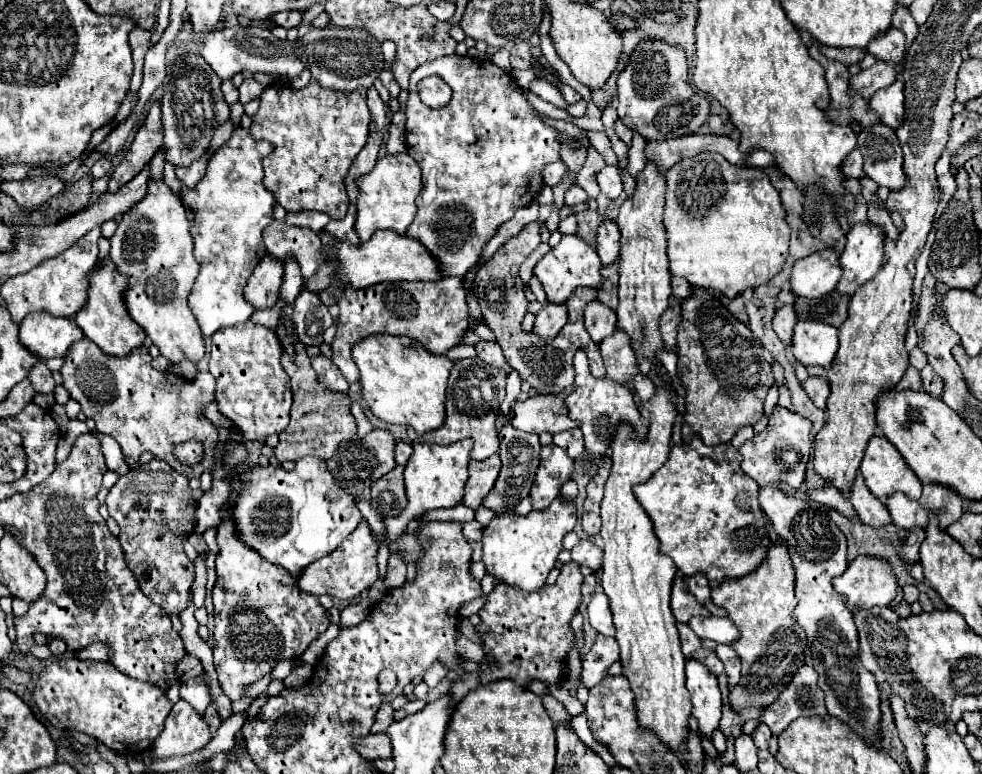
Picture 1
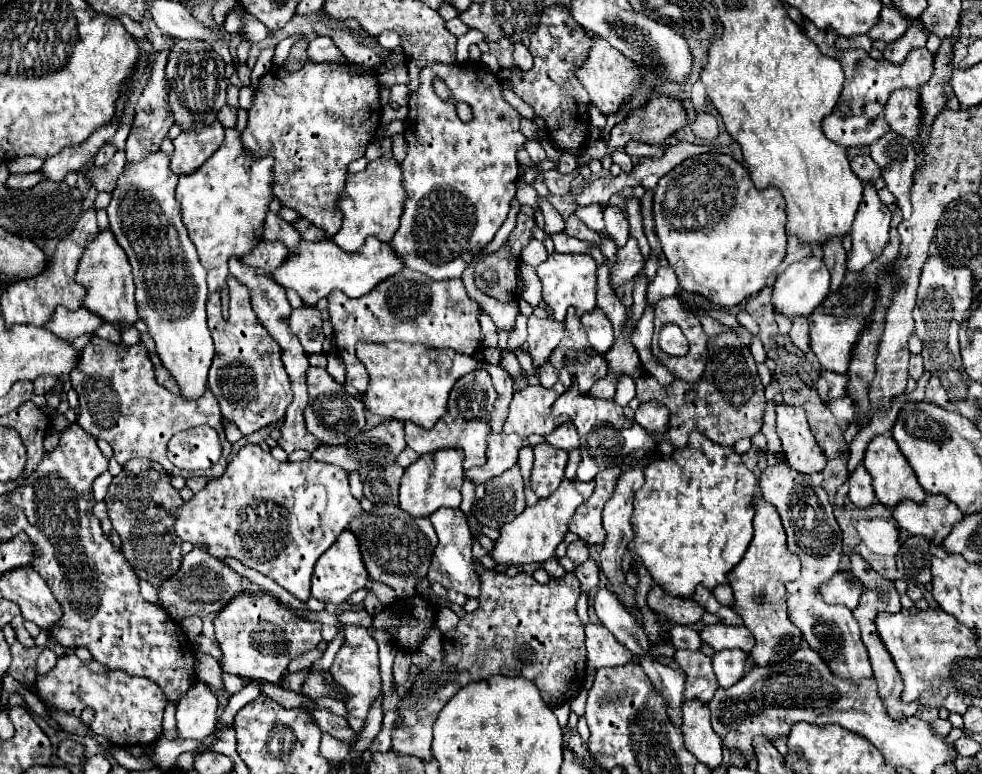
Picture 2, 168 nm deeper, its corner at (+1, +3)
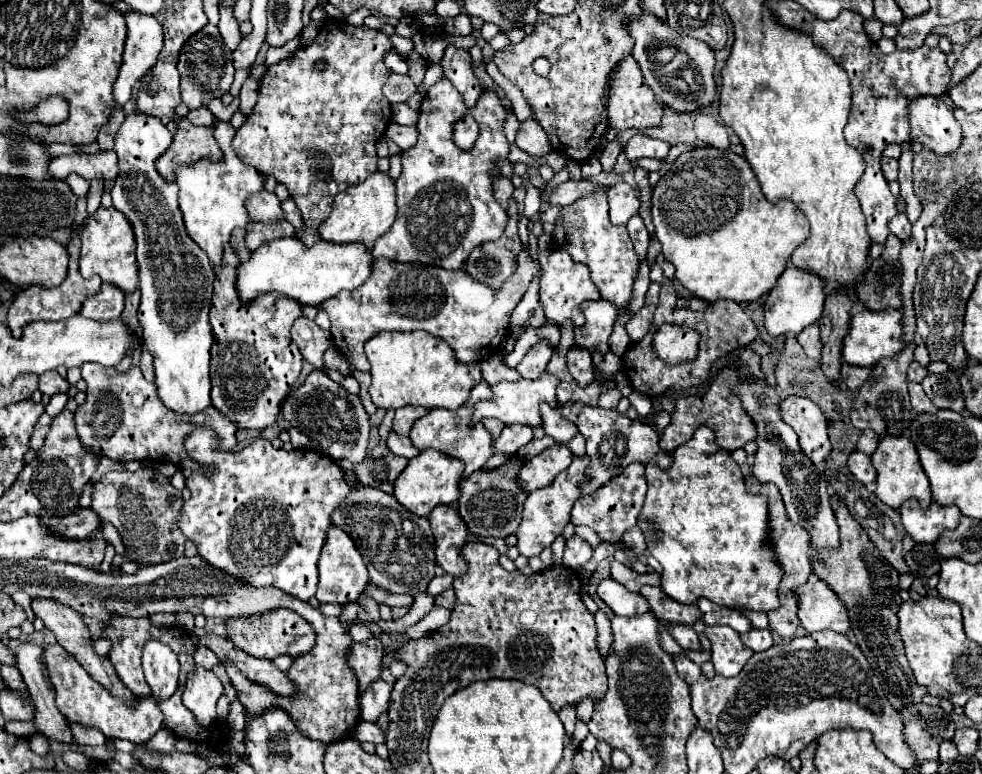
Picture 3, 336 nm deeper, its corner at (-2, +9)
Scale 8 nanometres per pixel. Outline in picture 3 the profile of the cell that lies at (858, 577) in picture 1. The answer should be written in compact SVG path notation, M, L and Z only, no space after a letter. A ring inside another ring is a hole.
M821 579L799 587L799 613L797 615L801 619L801 625L807 629L807 633L833 629L845 635L851 629L847 605Z

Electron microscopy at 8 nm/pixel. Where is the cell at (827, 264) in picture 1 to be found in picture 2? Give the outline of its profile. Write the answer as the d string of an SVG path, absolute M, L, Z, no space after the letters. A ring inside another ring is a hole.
M804 257L800 259L798 263L792 263L788 265L776 279L774 287L772 287L772 305L774 305L774 311L788 317L790 321L796 319L796 317L804 317L808 319L814 309L824 301L826 293L828 293L828 287L830 287L830 273L824 265L824 261L820 257Z

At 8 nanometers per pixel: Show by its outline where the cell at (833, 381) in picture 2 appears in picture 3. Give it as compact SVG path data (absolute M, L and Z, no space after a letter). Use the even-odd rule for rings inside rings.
M847 363L841 365L841 383L847 385L849 391L857 391L859 385L861 385L869 375L871 375L871 369L853 367L853 365L847 365Z

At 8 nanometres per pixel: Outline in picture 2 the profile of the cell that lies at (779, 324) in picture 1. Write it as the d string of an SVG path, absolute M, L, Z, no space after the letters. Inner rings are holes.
M798 317L792 321L792 329L788 333L788 337L794 341L794 345L802 351L802 353L810 353L810 347L808 347L808 319L804 317Z

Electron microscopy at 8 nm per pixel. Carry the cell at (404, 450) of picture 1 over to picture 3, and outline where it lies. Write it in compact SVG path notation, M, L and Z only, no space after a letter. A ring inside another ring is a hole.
M389 433L389 439L387 439L387 447L395 453L395 455L401 455L405 459L413 459L419 455L419 449L411 443L409 437L399 437L397 433Z

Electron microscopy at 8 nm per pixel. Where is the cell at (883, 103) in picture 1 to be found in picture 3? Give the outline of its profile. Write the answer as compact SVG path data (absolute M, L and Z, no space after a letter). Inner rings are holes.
M917 95L909 107L911 139L935 149L935 153L951 153L959 147L961 129L953 119L953 111L941 97Z

